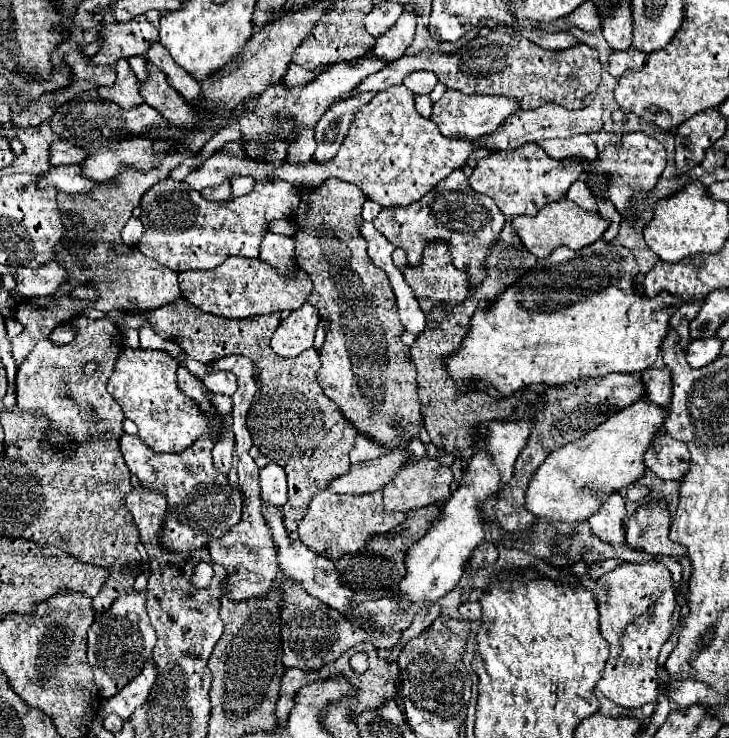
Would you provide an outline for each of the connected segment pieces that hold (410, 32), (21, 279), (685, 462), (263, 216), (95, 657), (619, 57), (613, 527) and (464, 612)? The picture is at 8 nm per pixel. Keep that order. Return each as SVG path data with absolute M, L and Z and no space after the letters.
M407 3L403 7L403 15L399 17L399 21L391 27L391 31L387 31L381 39L375 41L375 47L367 51L367 55L383 59L385 63L393 63L399 57L403 57L405 49L413 41L413 35L415 35L415 11L413 5Z
M53 261L39 269L17 267L15 281L17 281L19 293L23 297L27 297L27 299L47 297L47 295L53 295L61 285L65 285L69 281L69 273L65 271L65 267L61 267L57 261Z
M661 433L645 453L645 465L665 481L679 481L689 469L689 449L683 441Z
M163 179L153 185L141 199L141 221L145 235L139 241L139 251L169 269L181 273L189 269L213 269L227 257L259 257L263 235L269 231L269 223L275 219L289 219L301 199L299 187L273 179L257 181L255 189L237 201L213 203L201 197L201 193L185 187L183 181Z
M145 591L121 595L121 599L117 599L117 603L113 603L105 615L95 617L87 637L87 659L93 667L95 685L99 687L101 697L113 697L117 691L121 691L121 687L125 687L125 683L133 681L141 673L145 659L151 659L155 639L157 637L153 635L153 627L145 611Z
M633 49L615 51L609 57L609 73L619 79L627 71L641 71L645 65L645 57L647 55L641 55L641 51L633 51Z
M615 491L607 497L607 501L589 517L589 525L593 535L607 543L625 543L625 531L621 521L625 517L625 501Z
M475 601L475 603L463 603L459 605L459 613L465 621L475 621L481 617L481 603Z

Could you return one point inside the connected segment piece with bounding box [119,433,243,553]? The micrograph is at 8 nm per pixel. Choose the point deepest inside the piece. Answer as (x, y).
(202, 506)

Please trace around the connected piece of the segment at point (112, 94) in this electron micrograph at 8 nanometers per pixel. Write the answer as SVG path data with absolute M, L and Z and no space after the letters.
M121 59L117 63L115 71L117 71L115 83L111 87L101 87L99 97L105 99L105 101L117 103L123 109L131 109L131 107L137 107L137 105L145 103L143 97L141 97L141 83L135 77L133 69L129 67L127 59Z

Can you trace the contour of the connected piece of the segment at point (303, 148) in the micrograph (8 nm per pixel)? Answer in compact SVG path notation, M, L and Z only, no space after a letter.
M303 127L301 129L301 139L297 139L297 143L293 143L293 147L287 149L285 161L291 163L291 165L301 165L301 163L311 161L311 155L317 147L313 135L315 135L313 131L305 131L305 127Z

